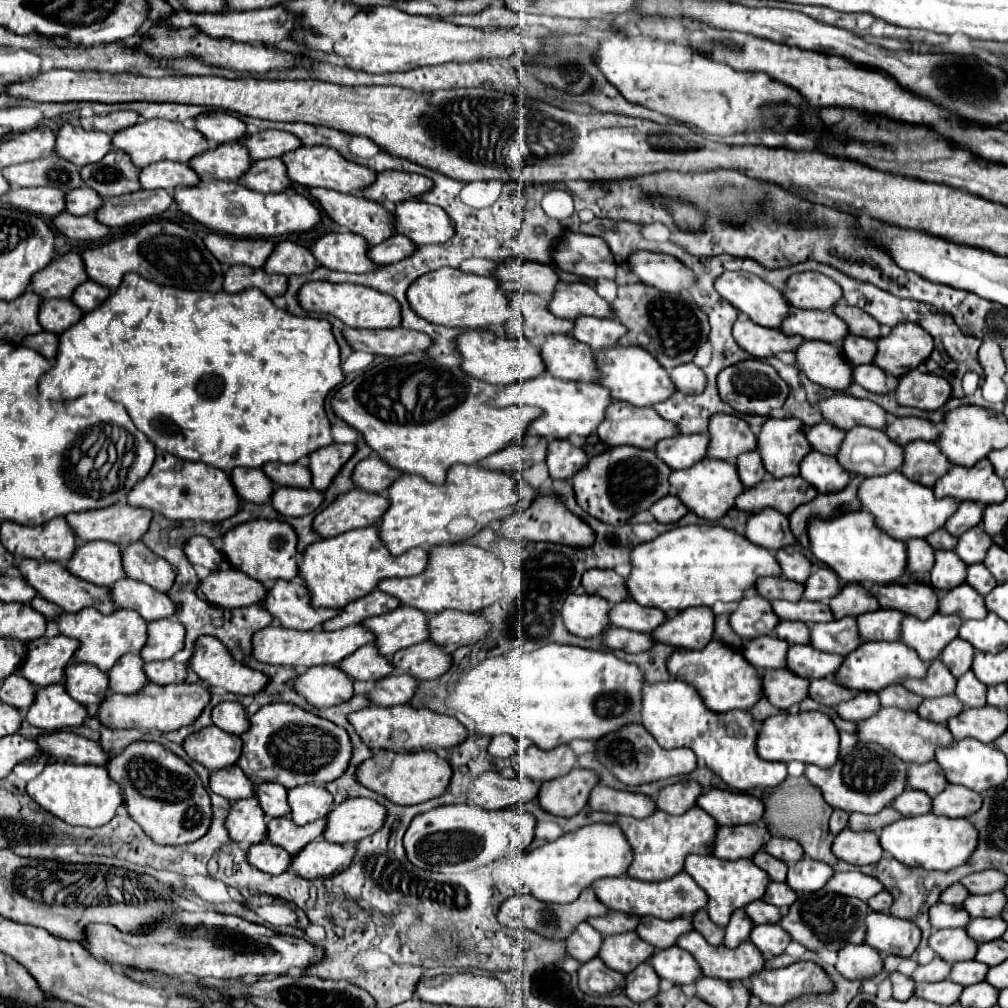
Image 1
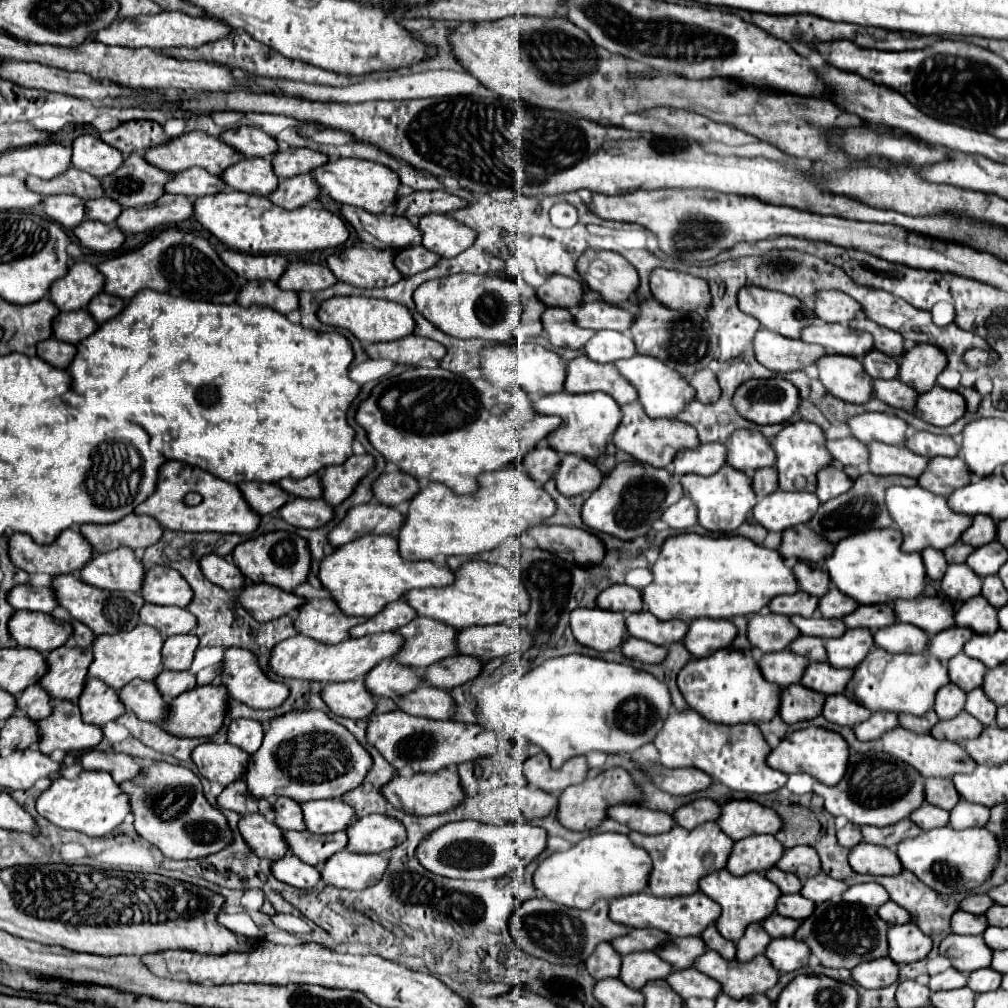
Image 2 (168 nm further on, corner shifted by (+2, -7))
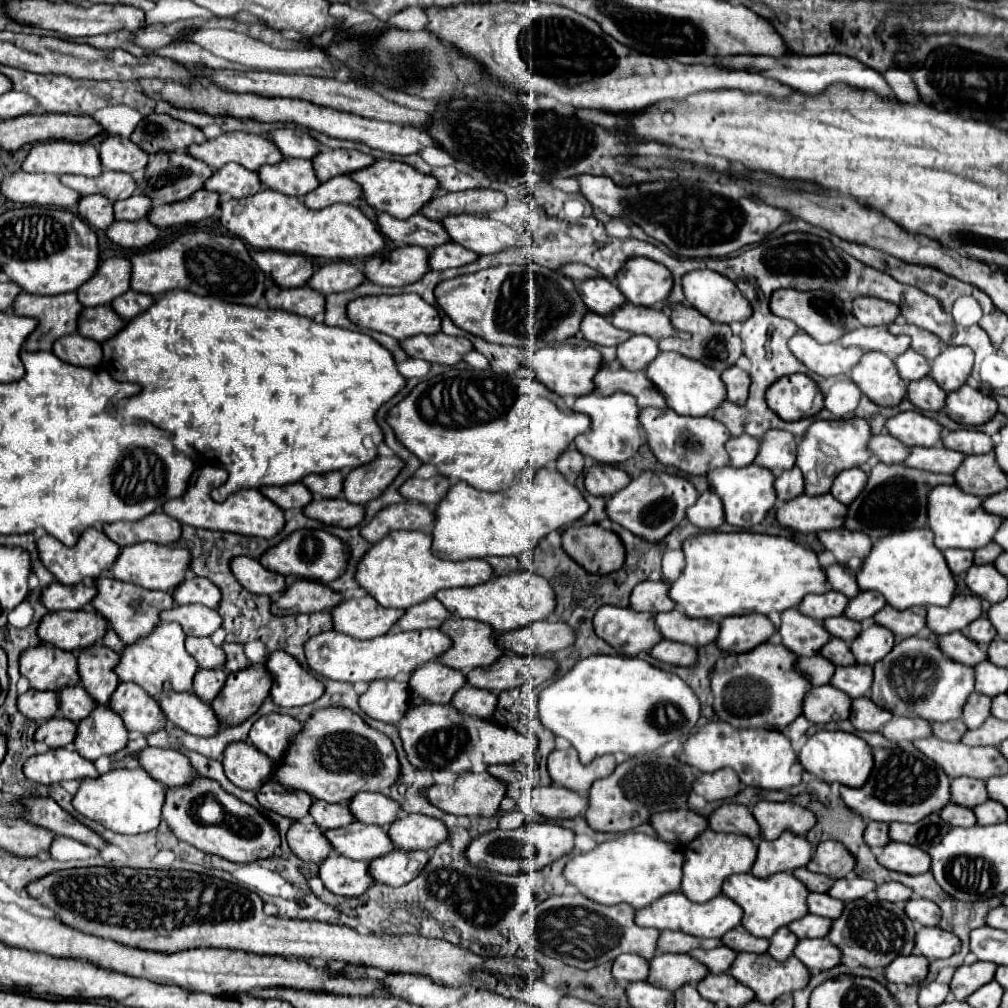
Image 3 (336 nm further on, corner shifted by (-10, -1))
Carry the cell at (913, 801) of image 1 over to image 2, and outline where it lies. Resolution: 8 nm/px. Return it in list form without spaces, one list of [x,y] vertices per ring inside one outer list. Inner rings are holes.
[[[923,803],[923,807],[919,807],[909,819],[913,823],[917,823],[923,831],[929,831],[933,827],[949,825],[949,813],[945,809],[941,809],[941,807],[929,805],[929,803]]]

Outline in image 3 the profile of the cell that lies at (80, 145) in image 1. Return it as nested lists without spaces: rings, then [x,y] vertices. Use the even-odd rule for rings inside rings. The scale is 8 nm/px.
[[[107,135],[99,145],[99,157],[101,167],[107,171],[123,171],[123,173],[135,173],[145,169],[147,153],[141,151],[137,145],[133,145],[129,139],[123,139],[119,135]]]

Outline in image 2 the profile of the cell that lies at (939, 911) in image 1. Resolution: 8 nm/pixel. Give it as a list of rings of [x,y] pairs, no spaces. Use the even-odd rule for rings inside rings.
[[[957,911],[951,919],[951,929],[953,933],[959,933],[959,935],[983,935],[985,927],[989,927],[985,915]]]

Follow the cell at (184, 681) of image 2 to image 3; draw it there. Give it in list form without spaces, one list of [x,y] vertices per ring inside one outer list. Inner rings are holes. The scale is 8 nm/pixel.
[[[199,669],[197,675],[193,677],[193,693],[209,703],[225,683],[227,673],[223,669]]]

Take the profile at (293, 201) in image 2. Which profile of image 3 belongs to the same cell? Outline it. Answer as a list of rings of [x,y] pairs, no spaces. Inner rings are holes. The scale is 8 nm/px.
[[[347,175],[331,177],[329,181],[323,181],[317,189],[309,191],[303,197],[303,203],[309,209],[323,209],[333,203],[353,203],[361,197],[361,187]]]

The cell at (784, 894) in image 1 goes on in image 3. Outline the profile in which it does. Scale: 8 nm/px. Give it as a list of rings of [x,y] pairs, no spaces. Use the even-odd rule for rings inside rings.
[[[809,893],[807,895],[807,907],[809,907],[809,913],[813,913],[813,915],[833,919],[833,917],[841,915],[843,903],[839,899],[829,897],[827,893]]]

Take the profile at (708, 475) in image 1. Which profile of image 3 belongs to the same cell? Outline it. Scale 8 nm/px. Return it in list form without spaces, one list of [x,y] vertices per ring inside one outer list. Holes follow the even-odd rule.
[[[747,465],[741,469],[735,467],[719,467],[709,473],[709,481],[713,491],[721,497],[723,501],[723,511],[725,511],[725,521],[737,527],[753,527],[763,521],[767,511],[775,507],[777,497],[773,493],[773,473],[767,469],[761,469],[759,465]]]

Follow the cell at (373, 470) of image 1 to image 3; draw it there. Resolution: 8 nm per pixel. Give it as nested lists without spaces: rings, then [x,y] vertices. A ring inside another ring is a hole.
[[[435,475],[435,477],[429,477],[429,479],[421,479],[421,477],[409,477],[401,487],[399,487],[399,493],[405,497],[405,499],[411,499],[411,501],[419,501],[423,505],[435,505],[435,501],[439,501],[447,489],[451,487],[451,481],[445,479],[443,475]]]

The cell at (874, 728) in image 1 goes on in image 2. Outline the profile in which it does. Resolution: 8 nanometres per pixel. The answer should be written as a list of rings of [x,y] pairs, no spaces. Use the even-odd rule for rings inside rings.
[[[897,727],[889,733],[885,733],[881,737],[883,743],[883,751],[887,751],[889,755],[909,763],[911,767],[915,767],[923,777],[943,777],[943,779],[951,779],[957,773],[971,773],[973,767],[977,765],[973,759],[969,759],[967,751],[951,741],[939,741],[933,739],[931,735],[917,735],[913,731],[907,731],[903,727]]]

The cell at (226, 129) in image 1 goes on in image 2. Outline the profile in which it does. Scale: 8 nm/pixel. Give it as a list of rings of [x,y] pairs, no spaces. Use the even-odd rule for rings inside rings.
[[[237,127],[221,135],[225,143],[241,151],[245,157],[271,157],[279,151],[277,139],[267,135],[261,127]]]

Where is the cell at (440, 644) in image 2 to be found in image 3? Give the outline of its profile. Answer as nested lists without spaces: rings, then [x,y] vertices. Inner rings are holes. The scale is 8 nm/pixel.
[[[449,617],[441,623],[441,631],[453,641],[453,645],[439,655],[439,661],[447,667],[471,671],[475,667],[491,665],[497,657],[501,657],[491,625],[475,619]]]

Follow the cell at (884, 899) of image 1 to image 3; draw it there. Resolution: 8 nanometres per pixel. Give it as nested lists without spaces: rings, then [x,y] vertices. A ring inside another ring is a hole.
[[[919,897],[905,901],[905,913],[909,919],[917,921],[919,925],[927,925],[927,927],[935,927],[941,917],[941,911],[933,901],[919,899]]]

